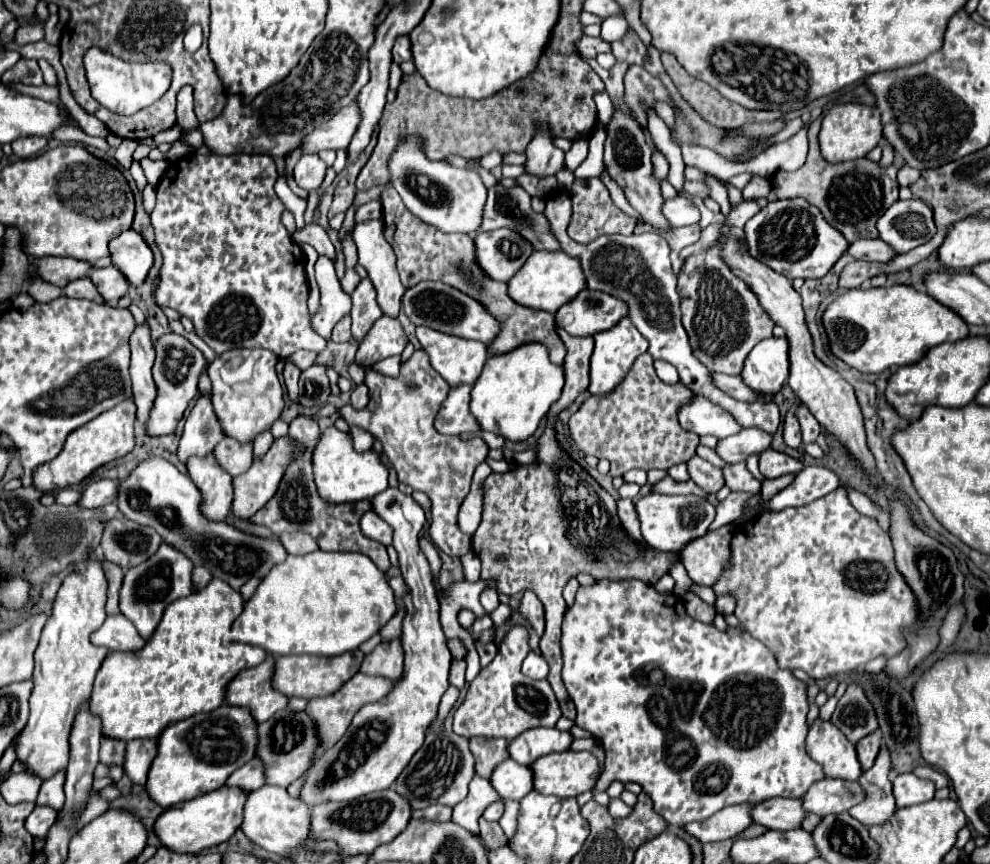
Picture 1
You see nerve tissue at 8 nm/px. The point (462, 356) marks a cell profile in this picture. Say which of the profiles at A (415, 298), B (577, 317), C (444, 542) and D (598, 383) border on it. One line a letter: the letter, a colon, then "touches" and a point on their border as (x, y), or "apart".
A: touches (451, 334)
B: apart
C: touches (434, 368)
D: apart

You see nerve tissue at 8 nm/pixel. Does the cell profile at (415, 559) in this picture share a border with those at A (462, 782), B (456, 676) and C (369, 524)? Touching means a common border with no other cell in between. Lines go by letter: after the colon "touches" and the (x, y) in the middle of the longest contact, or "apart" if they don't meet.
A: touches (411, 759)
B: touches (449, 671)
C: touches (385, 522)

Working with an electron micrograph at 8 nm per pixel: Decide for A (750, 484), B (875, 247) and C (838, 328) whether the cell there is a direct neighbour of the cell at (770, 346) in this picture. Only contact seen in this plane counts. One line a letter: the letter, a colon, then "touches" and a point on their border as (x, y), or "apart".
A: apart
B: apart
C: apart

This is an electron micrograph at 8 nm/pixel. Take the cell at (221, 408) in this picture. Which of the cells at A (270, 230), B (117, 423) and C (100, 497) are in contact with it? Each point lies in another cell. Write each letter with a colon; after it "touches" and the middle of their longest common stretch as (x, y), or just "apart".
A: touches (251, 348)
B: apart
C: apart

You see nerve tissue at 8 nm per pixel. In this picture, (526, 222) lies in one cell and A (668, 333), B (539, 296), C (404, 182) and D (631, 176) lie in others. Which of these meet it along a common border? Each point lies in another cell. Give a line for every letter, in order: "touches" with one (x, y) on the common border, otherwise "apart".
A: touches (551, 231)
B: touches (547, 250)
C: touches (482, 210)
D: apart

